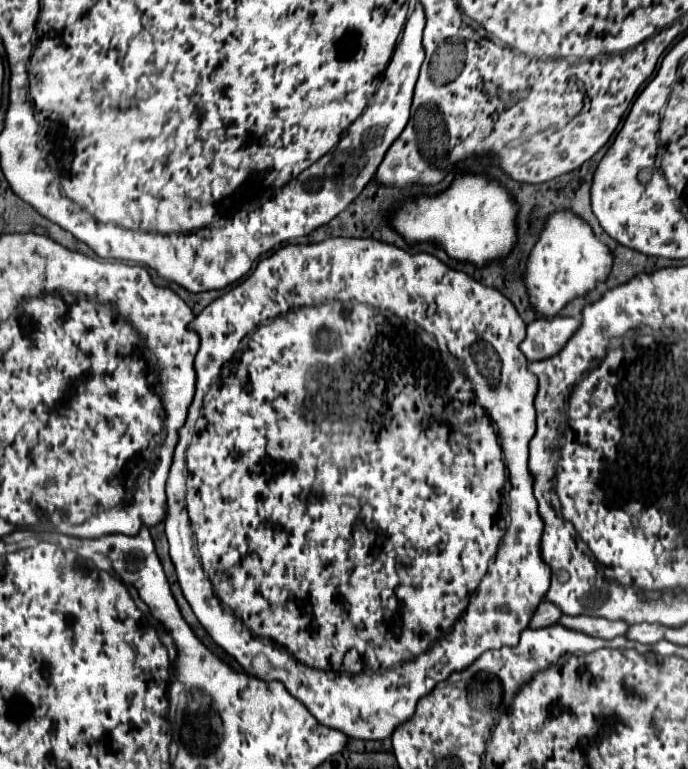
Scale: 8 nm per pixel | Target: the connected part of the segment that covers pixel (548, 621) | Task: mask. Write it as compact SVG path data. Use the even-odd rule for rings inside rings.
M544 600L544 602L540 602L540 606L536 608L536 612L534 612L528 628L546 628L546 626L552 626L552 624L558 622L560 616L562 616L560 610L556 610L556 606L550 606L550 602Z

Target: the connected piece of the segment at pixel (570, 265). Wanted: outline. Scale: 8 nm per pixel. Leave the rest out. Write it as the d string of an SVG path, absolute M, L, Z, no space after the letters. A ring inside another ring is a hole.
M558 212L546 222L546 230L540 234L540 240L528 258L524 282L532 296L532 306L546 318L552 318L570 300L592 290L598 280L606 280L610 266L612 254L598 238L594 238L590 226L568 212Z

